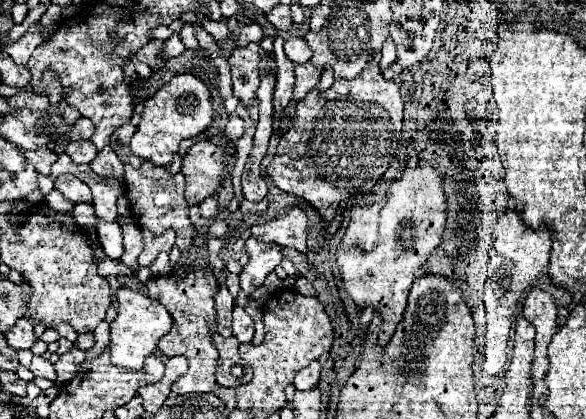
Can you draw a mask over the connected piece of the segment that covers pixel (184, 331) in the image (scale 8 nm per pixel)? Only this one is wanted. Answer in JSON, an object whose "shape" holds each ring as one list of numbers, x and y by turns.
{"shape":[[176,274,168,276,154,276,146,284,144,294,150,298,154,296,172,316,174,324,172,330,162,336,158,350,172,358,172,356,186,356,188,360,188,372,178,378,172,384,174,394,188,394,188,392,212,392,216,386,214,372,216,372,216,360,218,352,212,344,212,328,216,324,216,310,214,310,214,296,218,294,220,286,182,286,182,280,176,278]]}

